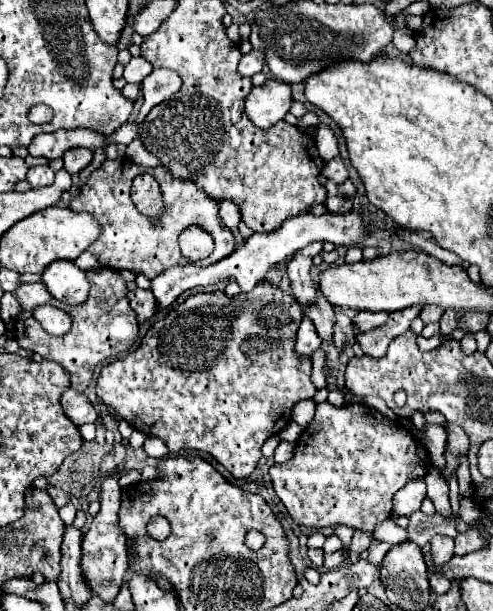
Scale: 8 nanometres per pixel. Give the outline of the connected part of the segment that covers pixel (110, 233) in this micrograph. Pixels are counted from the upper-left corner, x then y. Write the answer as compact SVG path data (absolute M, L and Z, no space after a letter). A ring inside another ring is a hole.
M128 158L108 160L88 176L86 184L82 186L80 196L76 196L68 208L74 212L88 212L100 224L102 232L100 232L98 240L86 248L90 254L94 254L98 258L100 264L104 264L108 268L126 268L134 274L144 274L150 280L154 276L158 276L160 272L164 272L166 268L186 262L178 248L178 236L190 224L198 224L198 226L206 228L214 238L216 246L214 246L214 252L204 260L206 266L212 262L218 262L220 258L228 256L234 250L234 236L222 224L222 220L218 216L218 202L212 200L210 196L206 196L202 188L194 186L194 182L174 180L170 176L170 172L162 166L144 168L144 166L130 162ZM142 172L152 174L160 184L164 204L166 204L166 212L162 214L160 220L142 216L130 200L132 180L136 178L136 174L142 174Z

